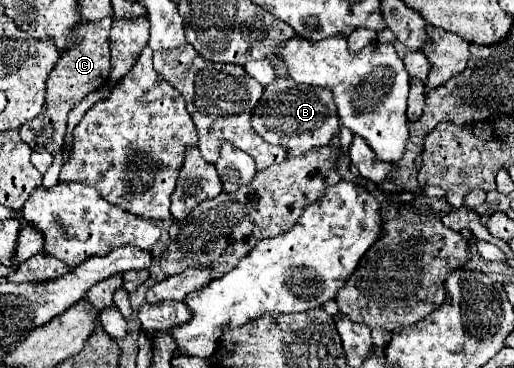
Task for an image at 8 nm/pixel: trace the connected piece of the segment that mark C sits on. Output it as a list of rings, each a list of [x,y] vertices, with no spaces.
[[[111,18],[99,20],[99,22],[87,22],[79,24],[75,28],[75,36],[79,36],[79,44],[71,44],[67,52],[61,52],[59,64],[51,70],[51,76],[47,78],[47,88],[45,88],[45,102],[43,102],[43,112],[35,118],[23,124],[19,128],[21,140],[25,140],[35,152],[55,152],[63,146],[65,138],[65,126],[67,126],[67,114],[69,110],[83,100],[89,92],[101,88],[107,82],[109,76],[109,32],[111,32]]]

